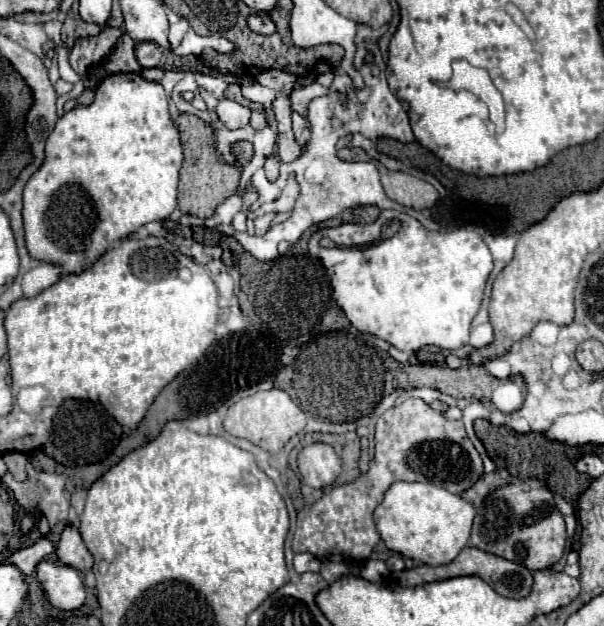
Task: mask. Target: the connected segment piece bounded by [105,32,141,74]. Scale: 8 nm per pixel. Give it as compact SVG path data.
M125 32L119 38L115 50L109 54L109 58L105 62L105 70L109 74L117 74L117 72L141 72L141 66L139 66L135 54L131 54L131 38Z

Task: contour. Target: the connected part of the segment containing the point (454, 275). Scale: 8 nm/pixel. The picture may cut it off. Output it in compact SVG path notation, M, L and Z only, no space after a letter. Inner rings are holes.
M403 214L399 220L401 230L395 236L369 246L321 247L319 240L327 236L327 232L333 232L333 228L317 230L309 238L308 253L325 264L333 284L335 302L359 332L373 334L403 352L415 352L423 346L437 346L443 350L465 346L469 342L471 320L475 318L483 300L487 276L493 270L491 252L482 238L485 229L468 226L458 227L455 232L431 232L423 228L419 220L407 214Z

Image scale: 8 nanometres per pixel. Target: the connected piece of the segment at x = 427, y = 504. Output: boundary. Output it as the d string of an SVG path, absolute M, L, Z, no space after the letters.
M395 482L373 512L377 532L389 550L429 566L451 562L467 546L473 518L473 504L431 482Z

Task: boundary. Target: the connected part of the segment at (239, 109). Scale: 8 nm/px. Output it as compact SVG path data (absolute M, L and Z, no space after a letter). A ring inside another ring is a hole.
M223 98L223 100L219 100L219 104L217 104L217 116L219 116L219 120L221 120L227 128L233 130L233 128L241 128L241 126L249 124L251 110L245 108L245 106L241 106L241 104L235 102L235 100Z

